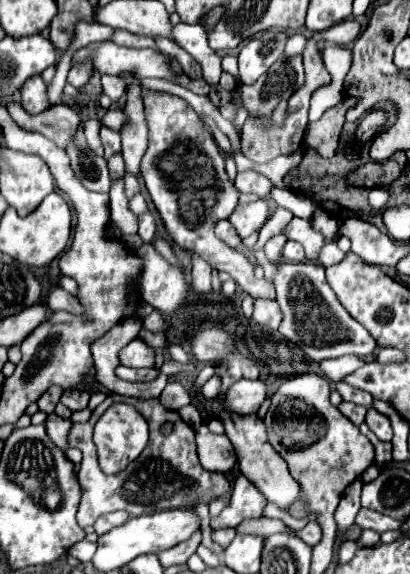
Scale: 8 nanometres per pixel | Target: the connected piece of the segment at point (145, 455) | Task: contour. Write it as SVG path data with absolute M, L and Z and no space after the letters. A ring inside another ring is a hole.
M110 393L104 403L100 403L94 411L90 421L86 423L74 423L70 433L70 447L76 447L82 451L84 459L78 471L78 481L82 489L82 499L78 507L78 525L88 527L94 525L94 521L100 515L124 509L132 517L146 515L152 511L168 511L172 507L192 507L198 503L210 503L226 493L230 493L230 481L224 473L212 473L206 471L196 453L196 441L194 441L194 429L188 425L176 411L166 409L160 399L128 399L130 405L134 405L148 421L150 425L150 441L146 449L140 453L136 461L132 461L124 471L116 475L106 475L96 463L96 447L92 441L92 429L96 425L96 419L114 403L122 401L122 395ZM172 423L170 433L162 433L162 425Z

